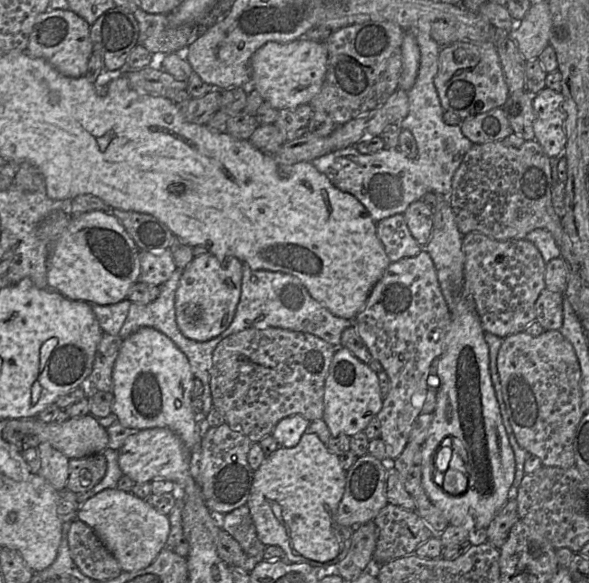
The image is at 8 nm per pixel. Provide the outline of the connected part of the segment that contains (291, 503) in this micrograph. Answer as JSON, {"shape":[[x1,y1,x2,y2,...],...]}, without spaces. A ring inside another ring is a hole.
{"shape":[[305,432,295,447,279,447,266,456,254,471,246,503,261,543,282,548,289,562,307,563,313,567,327,567,343,560,354,532,353,528,337,522,346,472,339,456,330,452,315,433]]}

